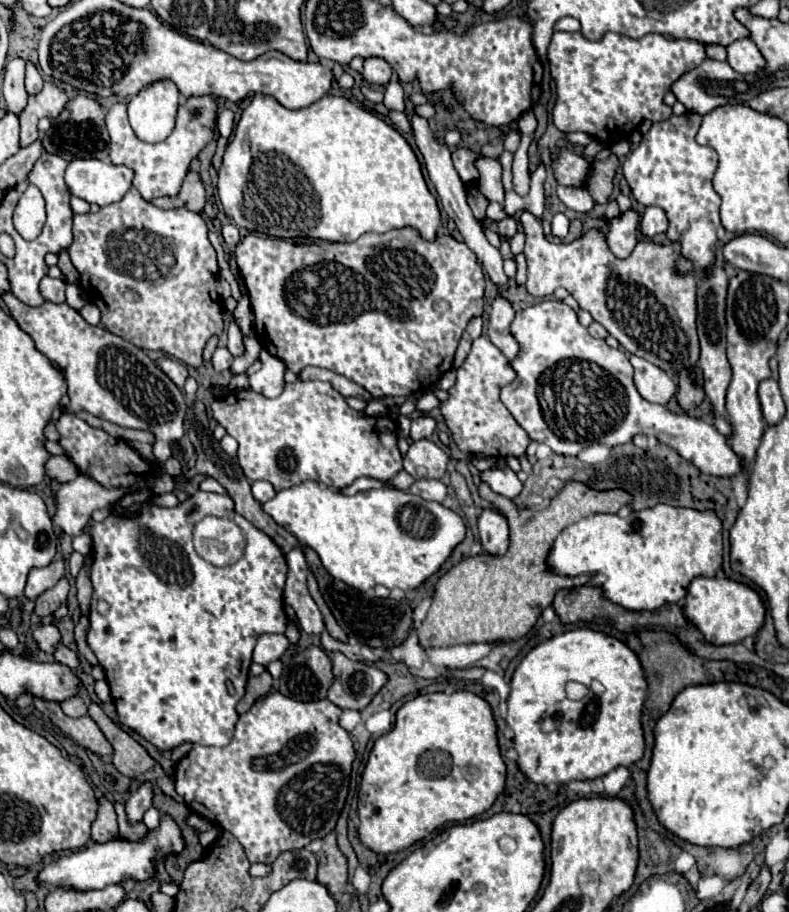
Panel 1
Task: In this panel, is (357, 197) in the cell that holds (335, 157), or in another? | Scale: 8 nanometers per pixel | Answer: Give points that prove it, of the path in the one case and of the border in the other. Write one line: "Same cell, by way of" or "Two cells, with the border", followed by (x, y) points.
Same cell, by way of (349, 166)

